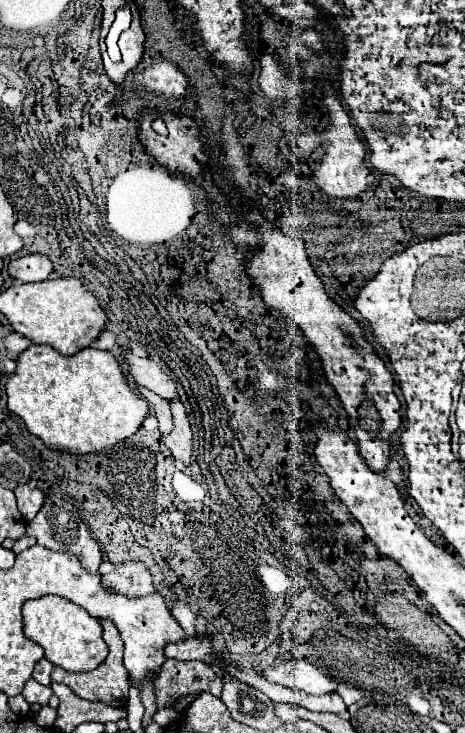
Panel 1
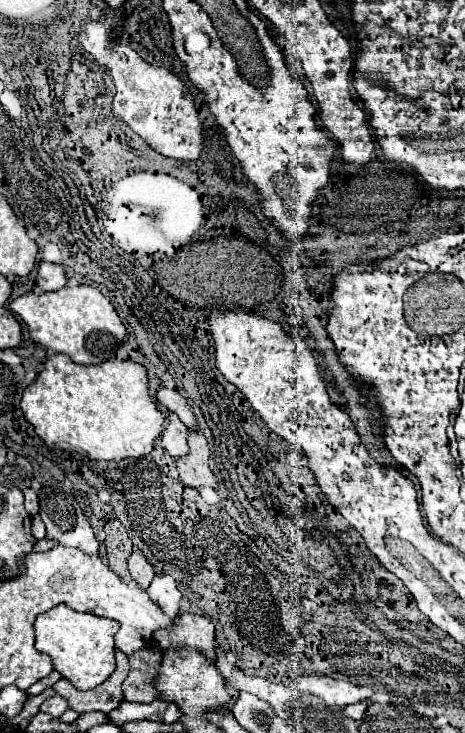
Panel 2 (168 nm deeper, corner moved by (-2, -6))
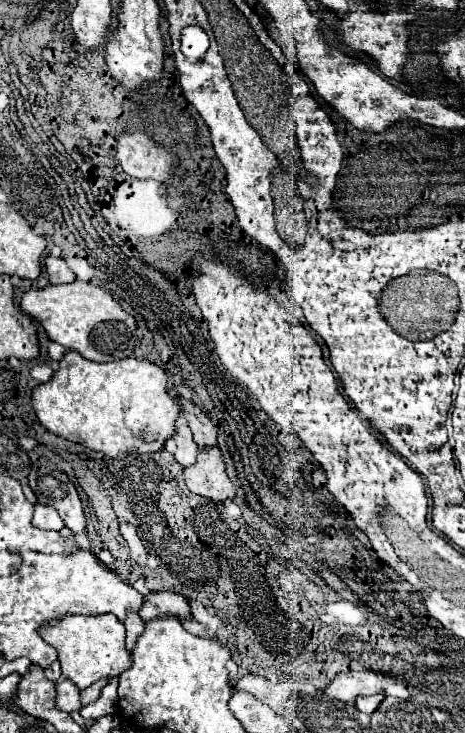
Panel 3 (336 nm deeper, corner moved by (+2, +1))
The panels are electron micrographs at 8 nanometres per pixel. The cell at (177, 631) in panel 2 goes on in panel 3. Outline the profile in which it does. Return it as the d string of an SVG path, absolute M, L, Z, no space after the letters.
M153 592L145 596L145 604L139 610L143 622L149 622L157 616L177 616L177 618L191 618L191 606L187 598L173 594L173 592Z

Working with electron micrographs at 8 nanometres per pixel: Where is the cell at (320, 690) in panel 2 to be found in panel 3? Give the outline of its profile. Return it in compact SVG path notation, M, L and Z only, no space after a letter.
M371 670L343 672L343 674L337 674L323 690L325 690L325 696L329 698L341 700L341 702L353 702L357 696L379 694L385 682L389 682L387 676Z

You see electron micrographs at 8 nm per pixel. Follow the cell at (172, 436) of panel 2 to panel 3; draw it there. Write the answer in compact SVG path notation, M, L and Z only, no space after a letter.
M179 420L177 426L175 426L175 434L173 434L173 440L177 444L177 452L175 452L175 460L183 466L189 466L195 462L195 456L197 456L197 444L193 442L193 436L191 436L191 430L189 426Z

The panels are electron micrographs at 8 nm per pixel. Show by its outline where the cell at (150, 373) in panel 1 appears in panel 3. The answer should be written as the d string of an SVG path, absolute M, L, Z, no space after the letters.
M179 398L179 406L183 408L183 416L187 418L187 424L193 432L193 440L197 446L215 446L217 444L217 430L209 416L201 412L201 408L185 398Z

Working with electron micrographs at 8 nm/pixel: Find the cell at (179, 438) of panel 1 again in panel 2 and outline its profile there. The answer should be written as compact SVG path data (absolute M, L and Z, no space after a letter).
M189 431L189 449L191 449L189 455L177 459L181 481L193 489L201 489L201 487L215 489L217 479L209 467L211 449L201 431Z

